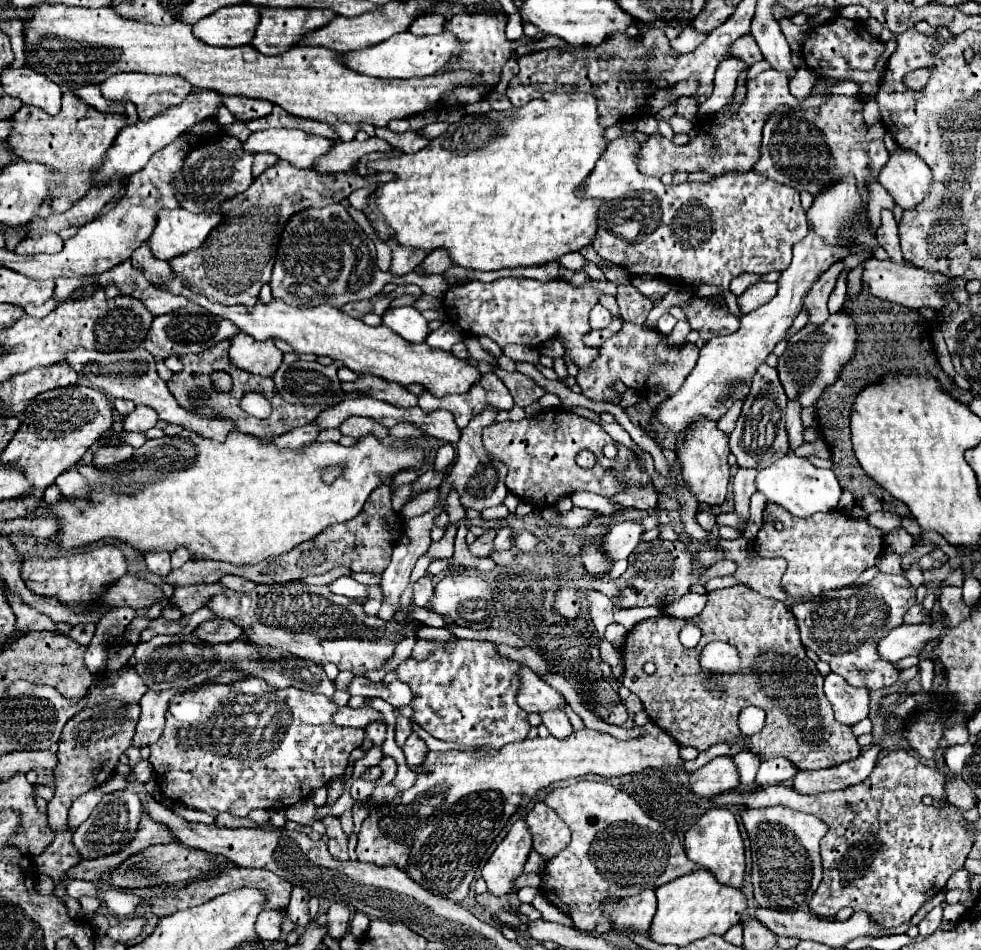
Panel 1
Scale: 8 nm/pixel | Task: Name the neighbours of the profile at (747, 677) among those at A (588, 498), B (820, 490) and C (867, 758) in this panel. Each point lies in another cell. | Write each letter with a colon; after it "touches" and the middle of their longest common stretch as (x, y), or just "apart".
A: apart
B: apart
C: touches (827, 767)

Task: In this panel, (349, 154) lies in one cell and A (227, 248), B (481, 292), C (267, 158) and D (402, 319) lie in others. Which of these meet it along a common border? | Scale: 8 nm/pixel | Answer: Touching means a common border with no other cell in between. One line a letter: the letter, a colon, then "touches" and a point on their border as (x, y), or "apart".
A: touches (331, 173)
B: apart
C: apart
D: apart

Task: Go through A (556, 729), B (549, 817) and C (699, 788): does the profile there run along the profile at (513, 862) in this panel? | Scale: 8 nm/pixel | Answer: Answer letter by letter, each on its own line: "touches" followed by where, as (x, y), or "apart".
A: apart
B: touches (530, 832)
C: apart

